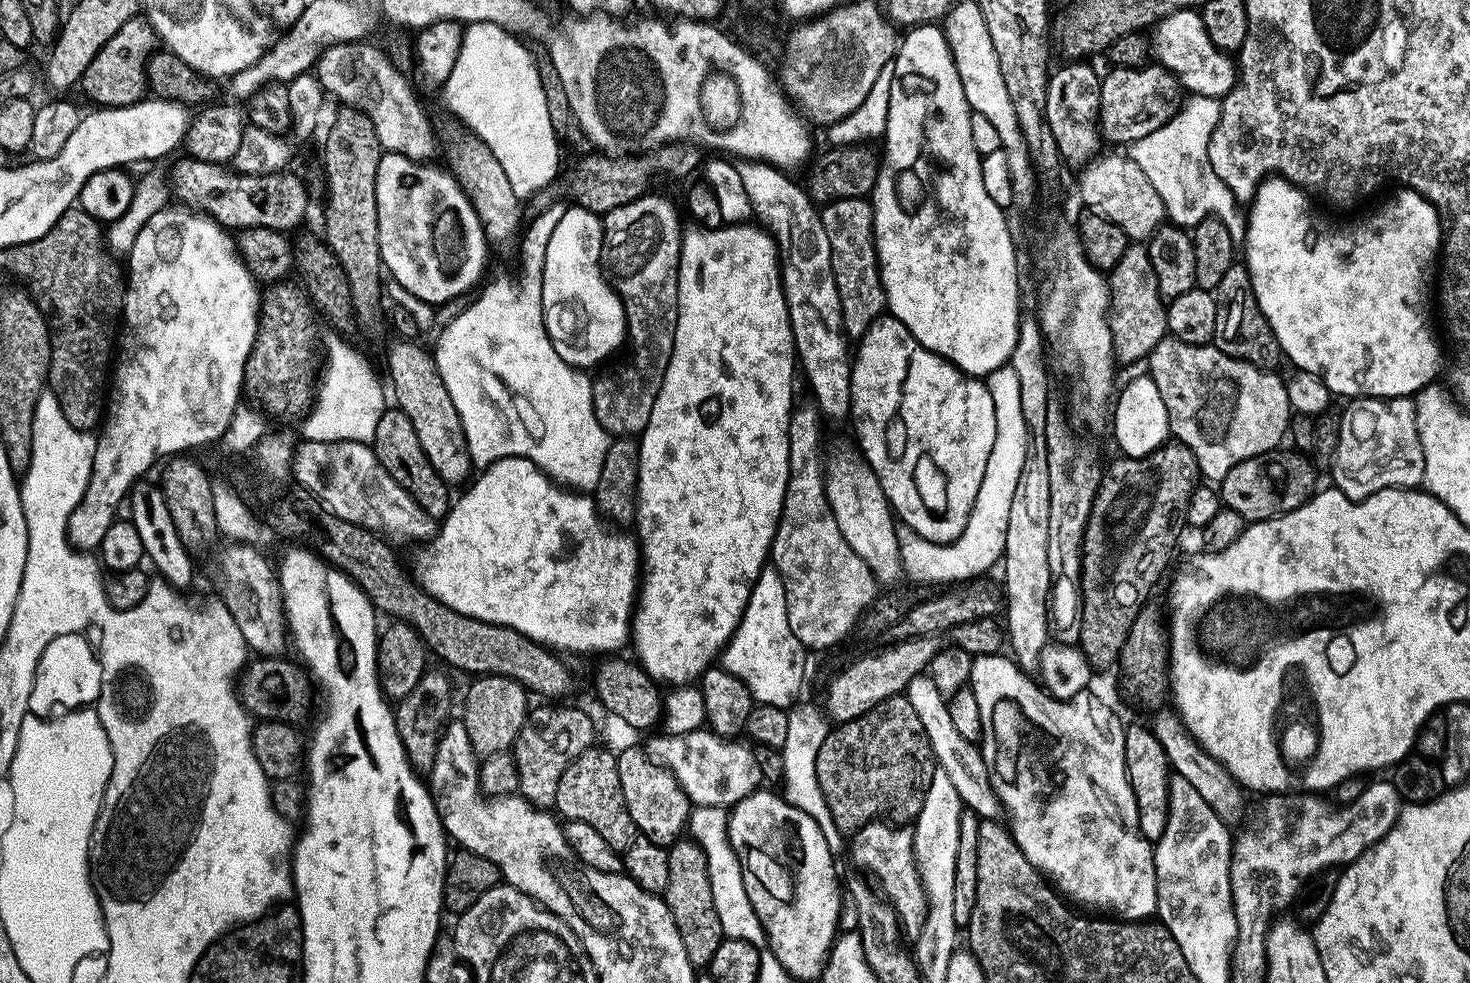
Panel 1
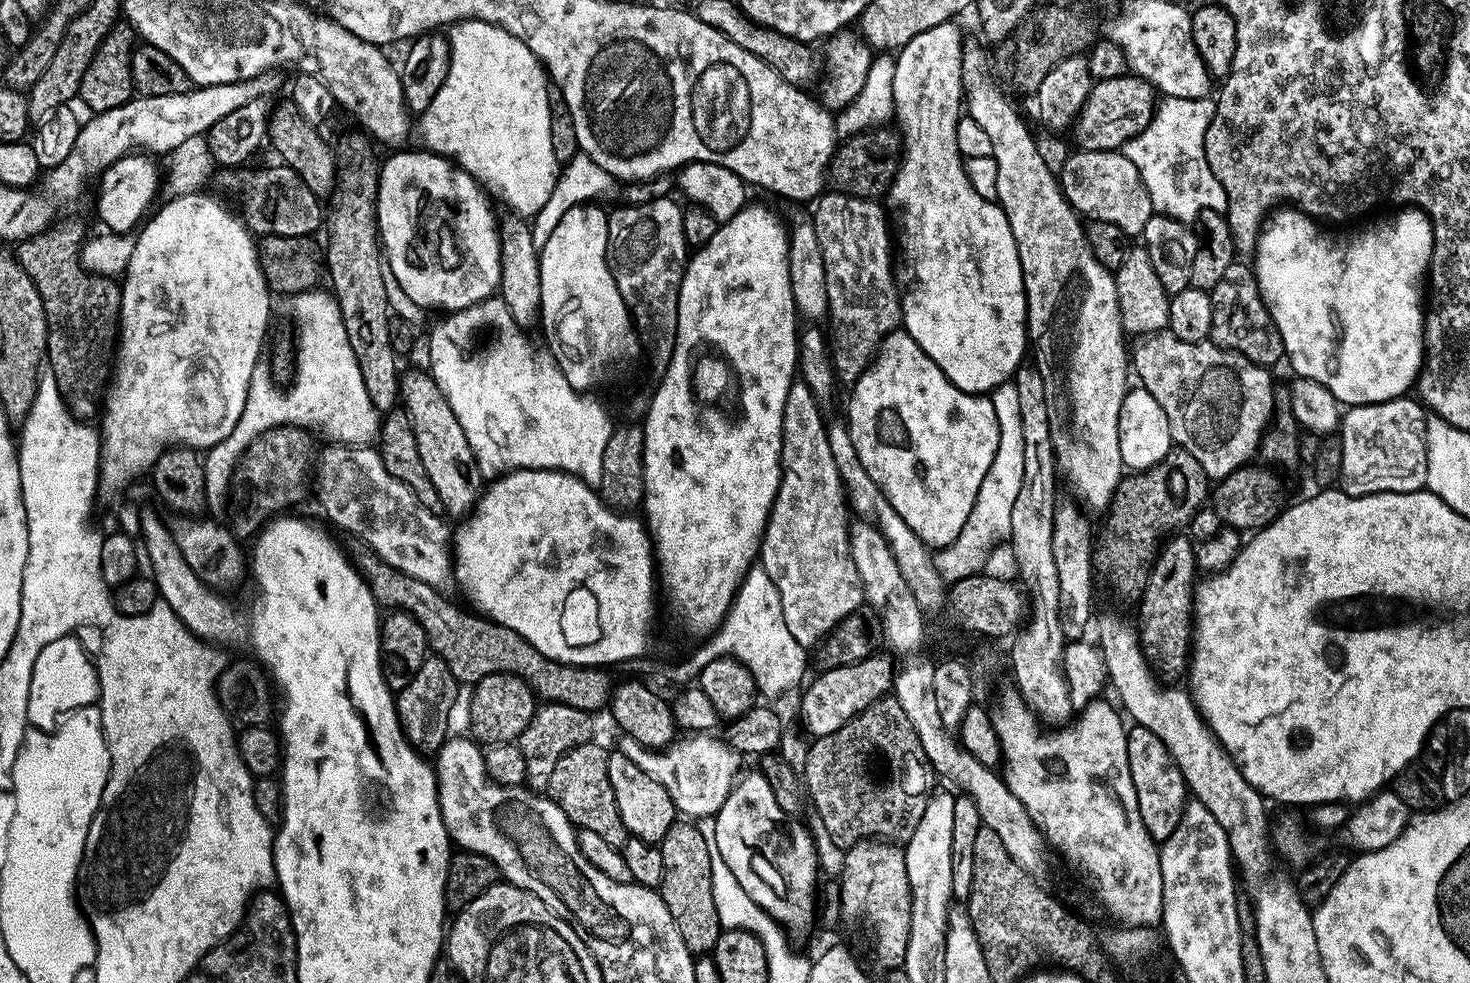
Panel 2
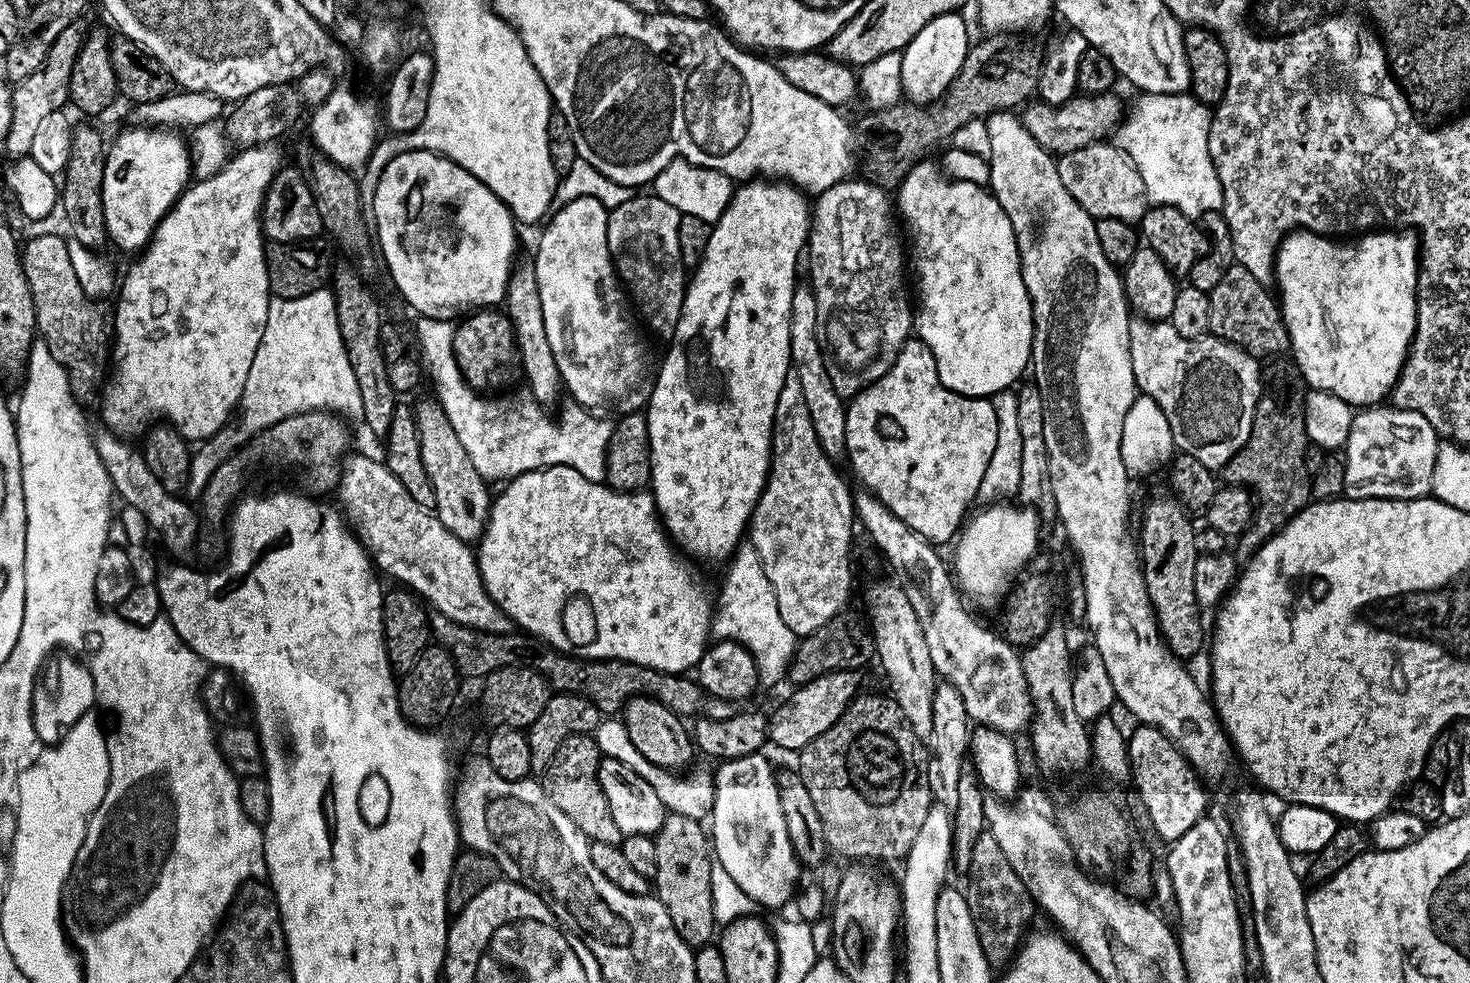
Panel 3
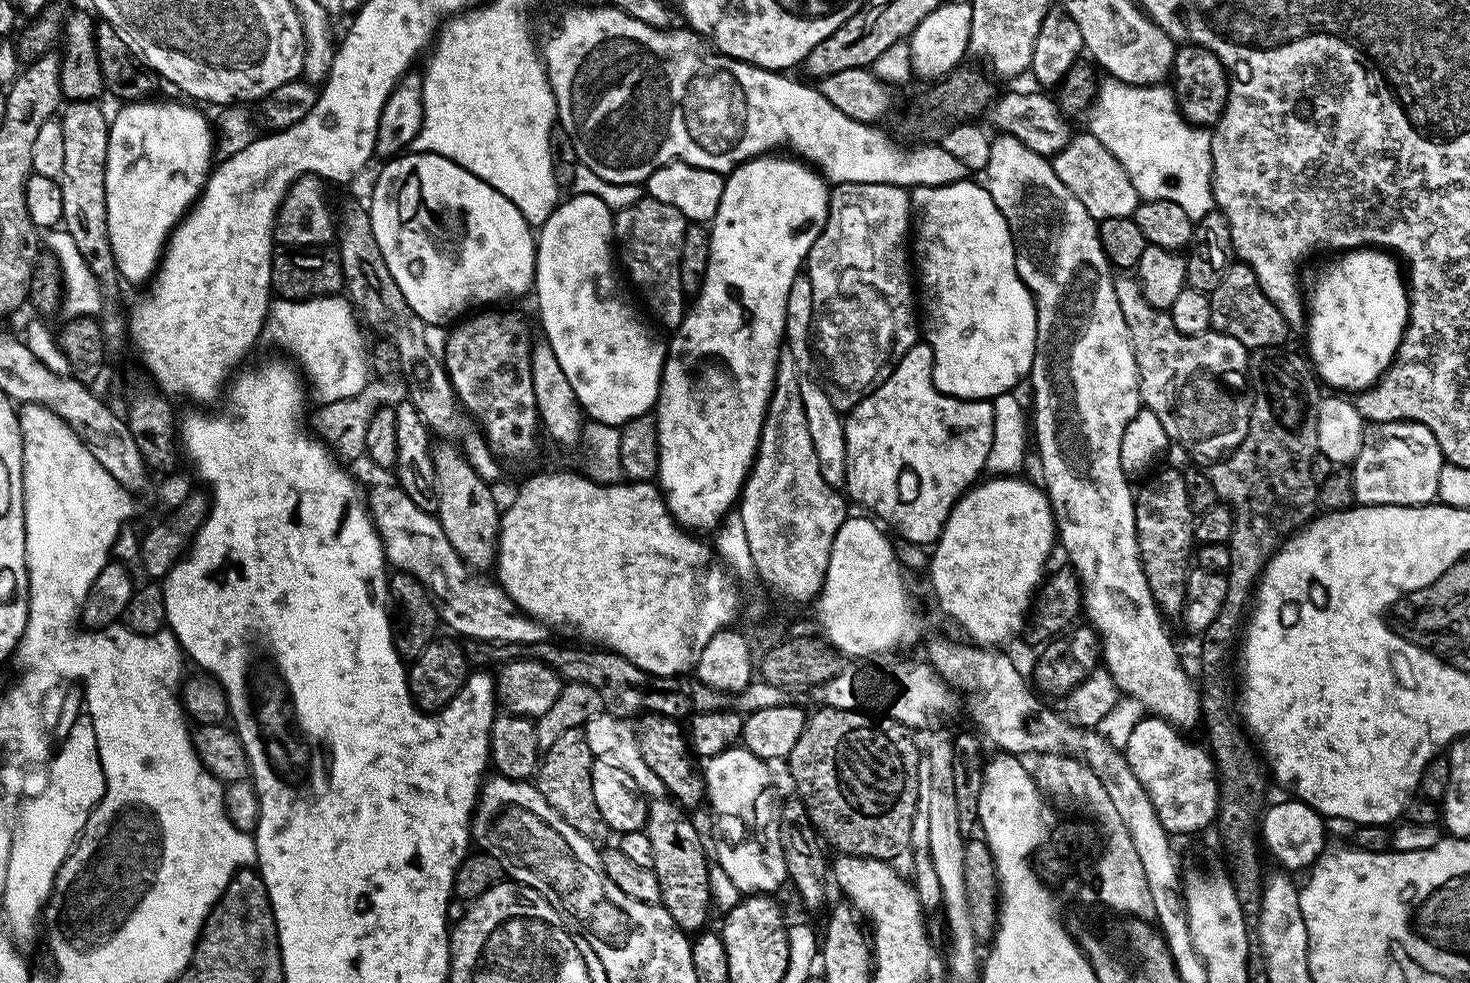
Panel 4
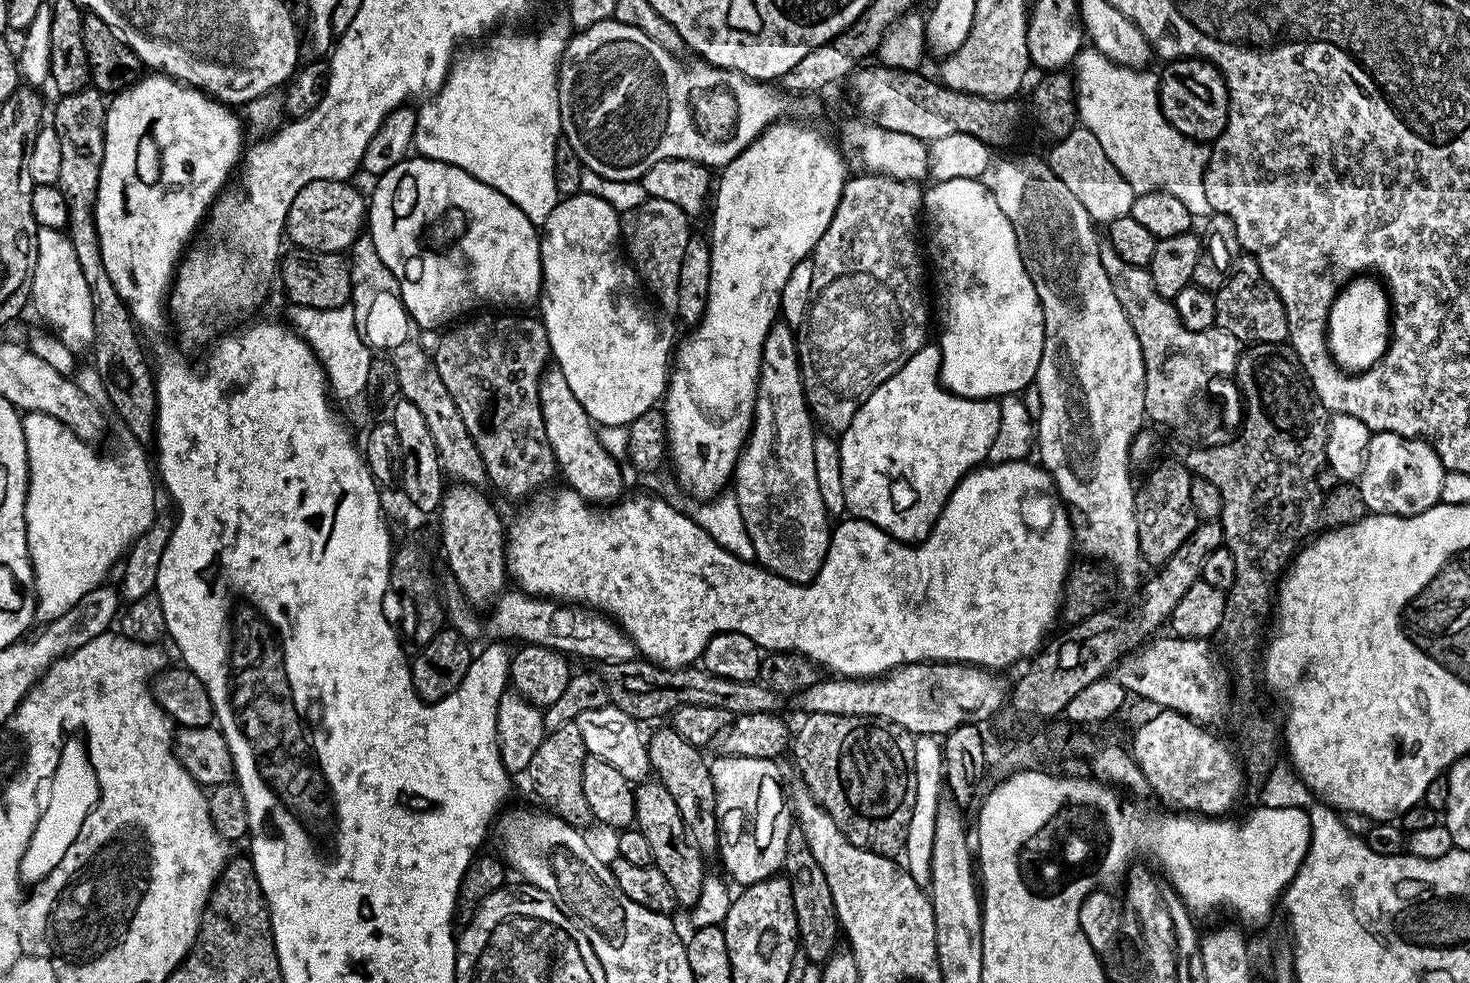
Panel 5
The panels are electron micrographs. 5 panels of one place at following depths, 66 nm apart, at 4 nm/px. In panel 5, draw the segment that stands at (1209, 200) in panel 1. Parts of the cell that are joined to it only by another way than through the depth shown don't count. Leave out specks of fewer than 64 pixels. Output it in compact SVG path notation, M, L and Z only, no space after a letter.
M1085 47L1076 55L1074 61L1074 87L1076 90L1076 115L1079 123L1098 138L1102 150L1106 150L1106 158L1114 162L1118 174L1130 182L1136 193L1165 192L1174 194L1190 210L1194 218L1207 218L1213 210L1210 201L1206 199L1206 186L1204 185L1204 171L1208 165L1209 149L1203 143L1186 138L1166 118L1160 109L1160 78L1154 71L1138 68L1123 68L1110 58L1106 58L1095 48Z

